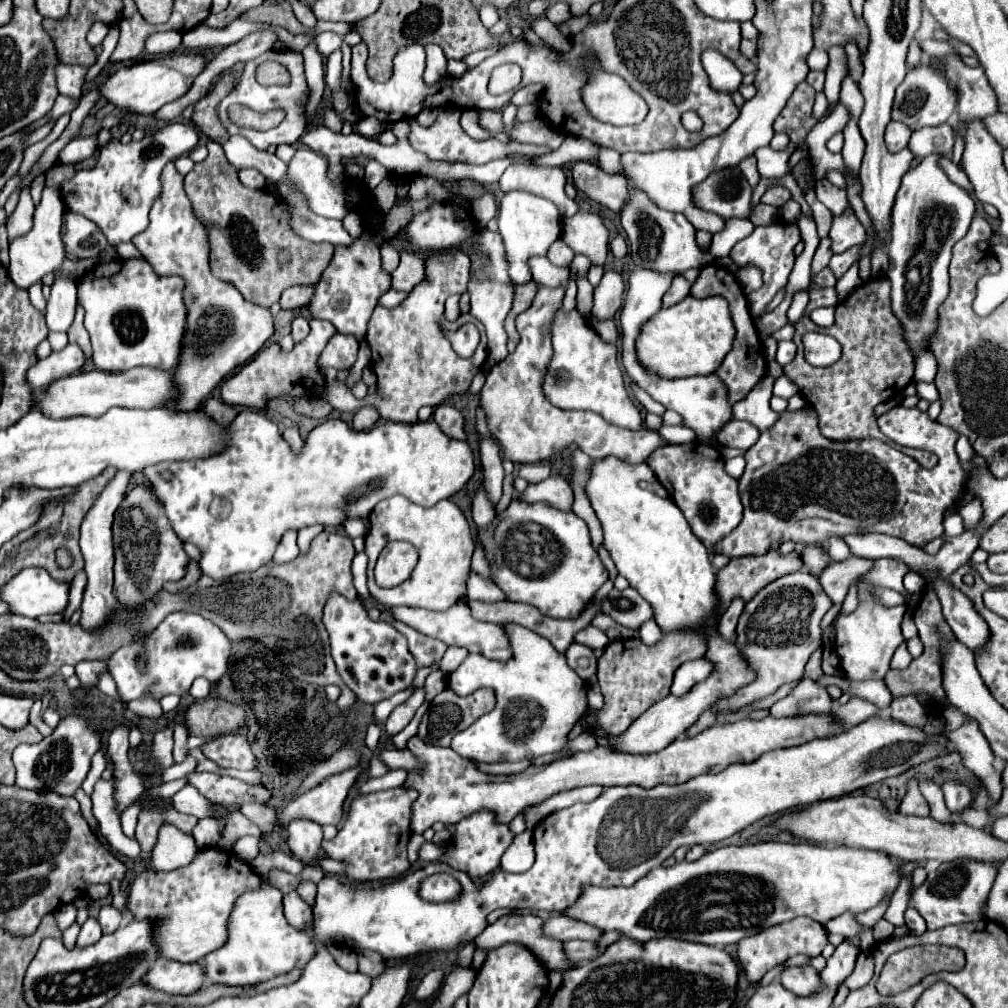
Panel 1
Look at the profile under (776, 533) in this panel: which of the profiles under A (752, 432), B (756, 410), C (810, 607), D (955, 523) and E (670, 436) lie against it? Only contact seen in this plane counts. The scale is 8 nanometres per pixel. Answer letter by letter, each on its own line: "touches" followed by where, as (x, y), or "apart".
A: touches (755, 442)
B: touches (773, 424)
C: apart
D: touches (942, 522)
E: apart

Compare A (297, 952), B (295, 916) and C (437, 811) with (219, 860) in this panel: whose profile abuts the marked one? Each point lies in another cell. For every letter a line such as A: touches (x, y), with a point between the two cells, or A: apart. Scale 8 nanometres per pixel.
A: touches (230, 917)
B: apart
C: apart

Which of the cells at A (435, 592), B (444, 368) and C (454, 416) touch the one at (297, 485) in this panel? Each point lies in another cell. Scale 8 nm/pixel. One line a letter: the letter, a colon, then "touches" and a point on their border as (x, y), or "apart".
A: touches (409, 499)
B: touches (402, 422)
C: touches (446, 433)

